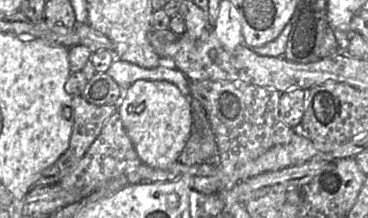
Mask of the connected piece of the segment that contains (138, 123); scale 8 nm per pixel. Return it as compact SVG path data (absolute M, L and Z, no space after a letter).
M144 80L135 81L126 91L119 105L124 129L130 138L142 163L155 168L167 169L178 161L193 130L193 113L190 104L190 95L185 96L173 83L166 80Z

